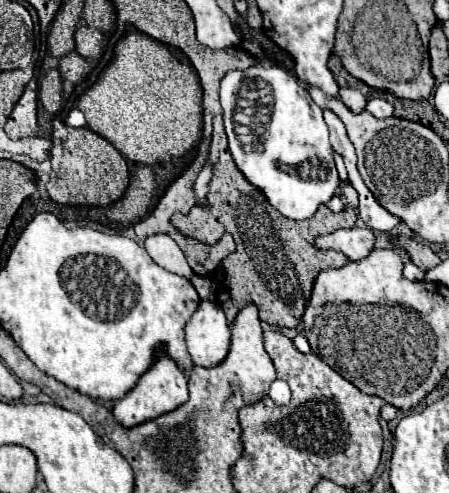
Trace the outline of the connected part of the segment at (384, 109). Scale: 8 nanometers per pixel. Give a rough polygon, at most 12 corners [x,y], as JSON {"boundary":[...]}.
{"boundary":[[371,99],[367,111],[377,119],[393,115],[393,107],[385,99]]}

